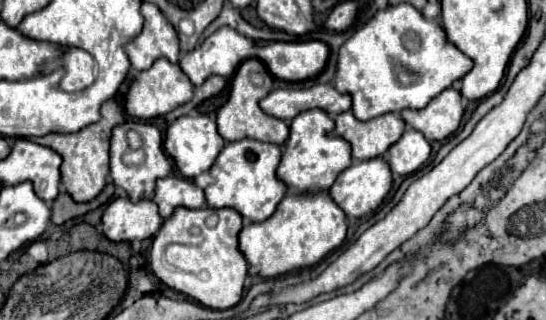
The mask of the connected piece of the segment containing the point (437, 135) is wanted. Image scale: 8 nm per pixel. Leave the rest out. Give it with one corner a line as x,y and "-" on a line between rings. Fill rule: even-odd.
453,87
439,93
427,107
423,109
403,109
401,119
421,131
427,141
443,141
453,135
461,123
463,105
461,93

